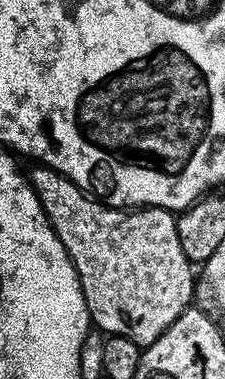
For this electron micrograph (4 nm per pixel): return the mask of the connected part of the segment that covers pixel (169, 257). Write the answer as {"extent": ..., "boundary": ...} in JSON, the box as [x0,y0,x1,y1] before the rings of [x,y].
{"extent":[28,164,196,348],"boundary":[[[38,164],[33,168],[35,170],[28,174],[30,187],[38,194],[56,236],[60,236],[60,244],[64,244],[76,268],[91,323],[103,335],[124,336],[140,348],[151,346],[185,310],[191,309],[193,302],[190,301],[196,298],[196,270],[188,256],[184,256],[184,248],[180,248],[177,217],[158,206],[108,206],[87,194],[51,166]]]}

